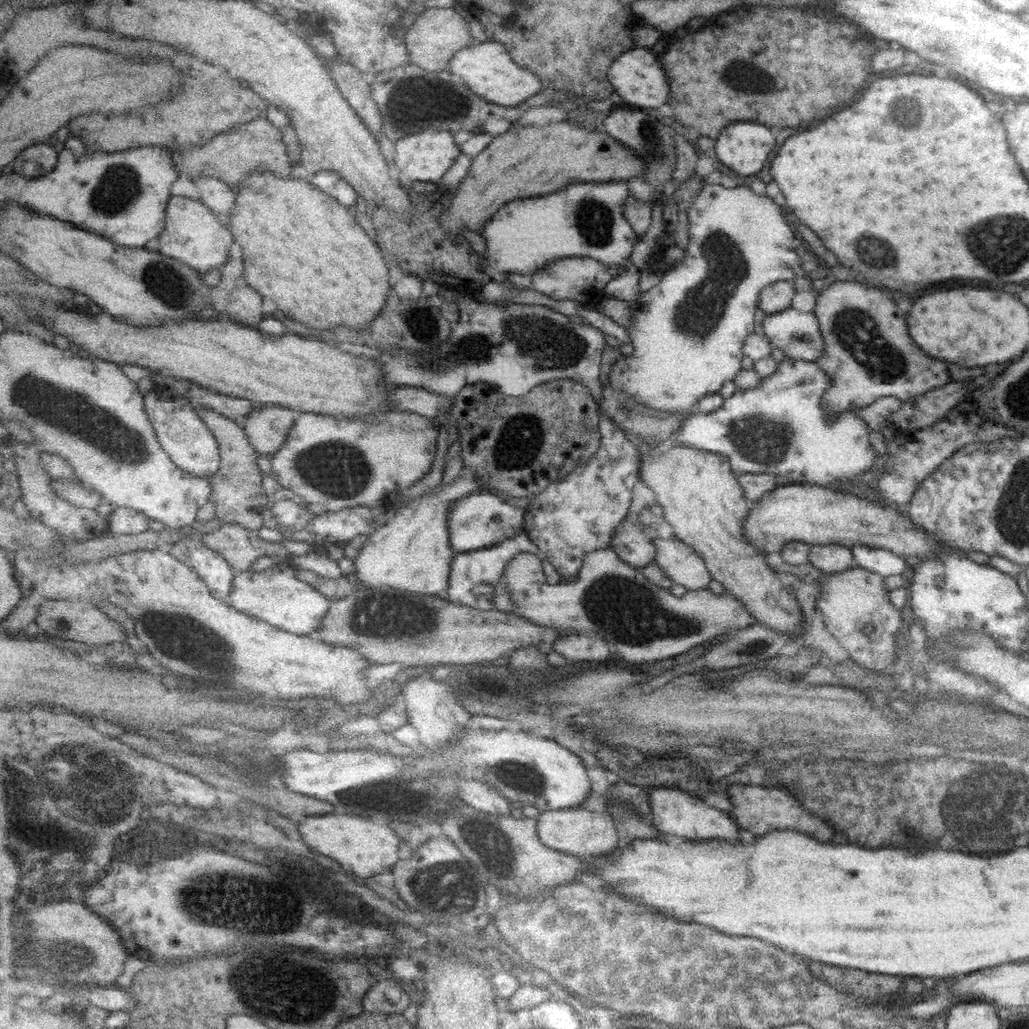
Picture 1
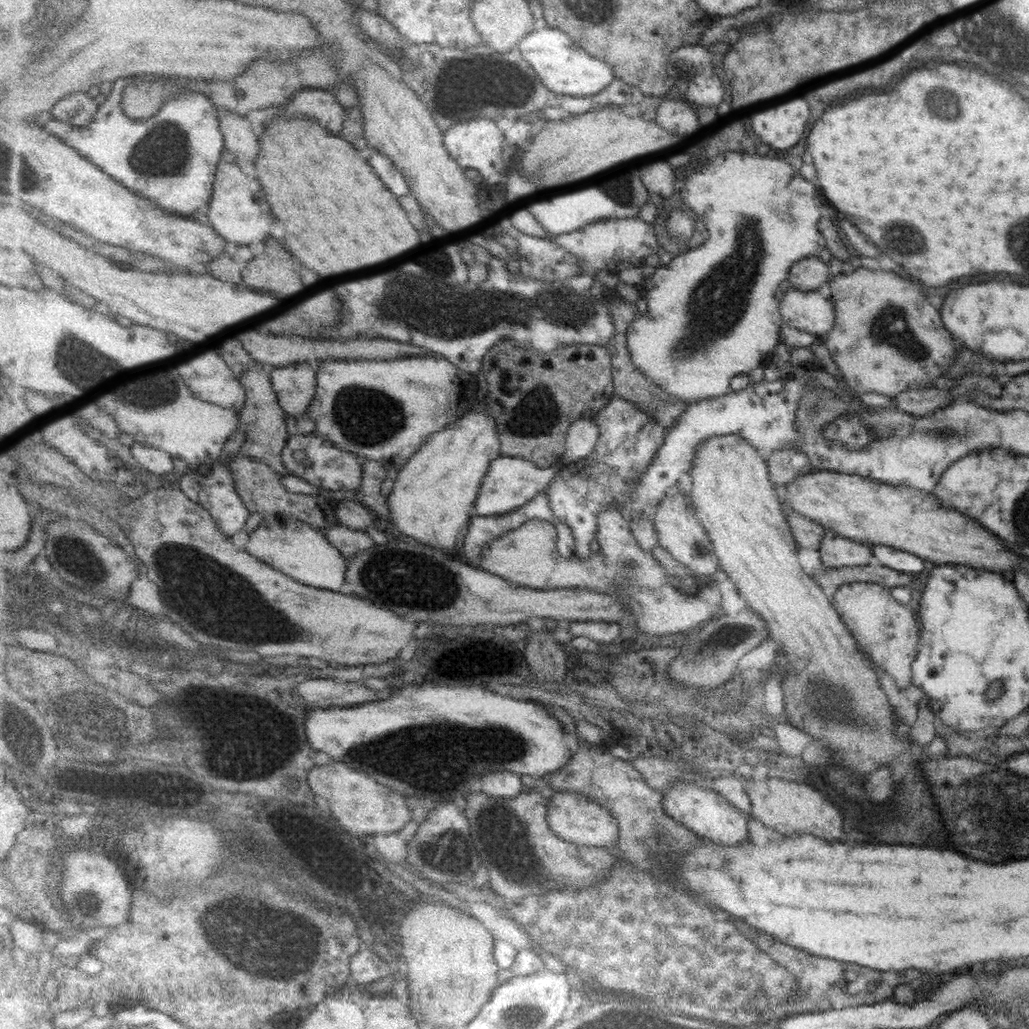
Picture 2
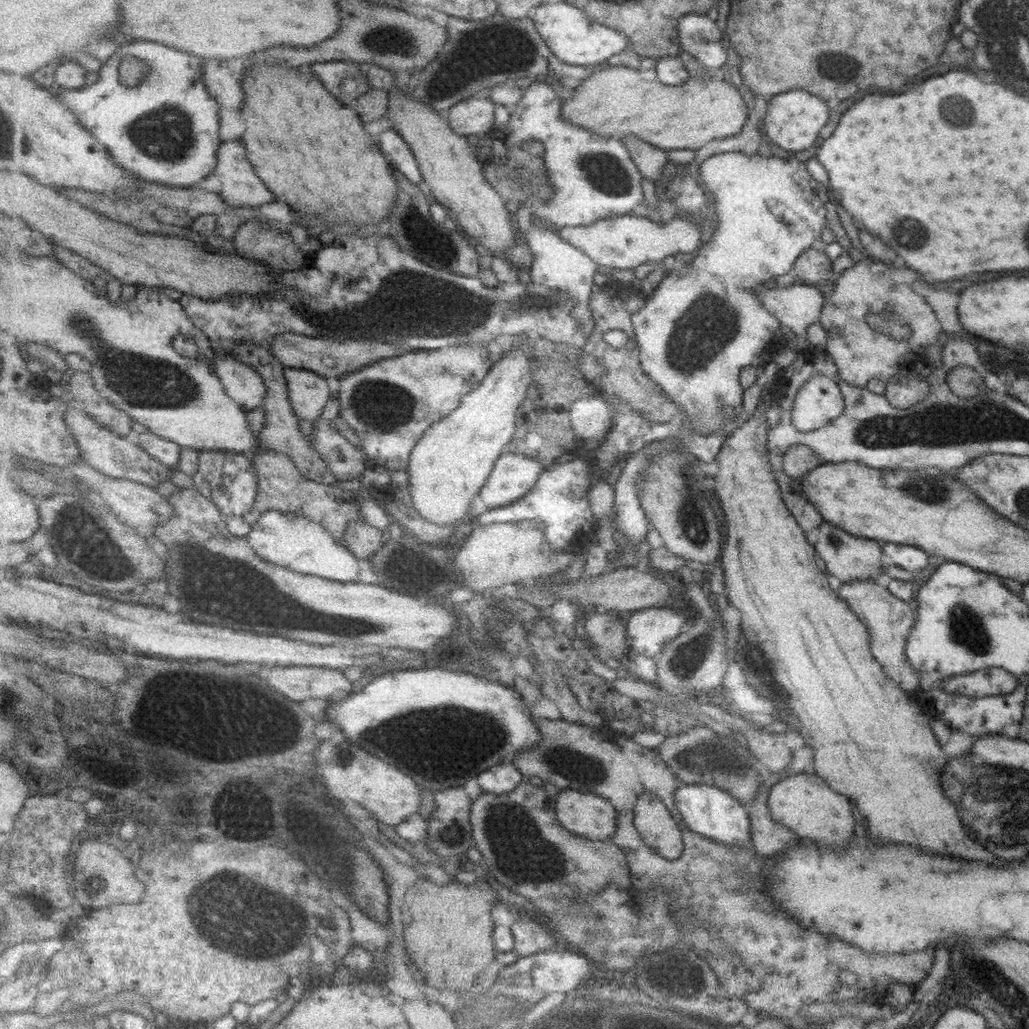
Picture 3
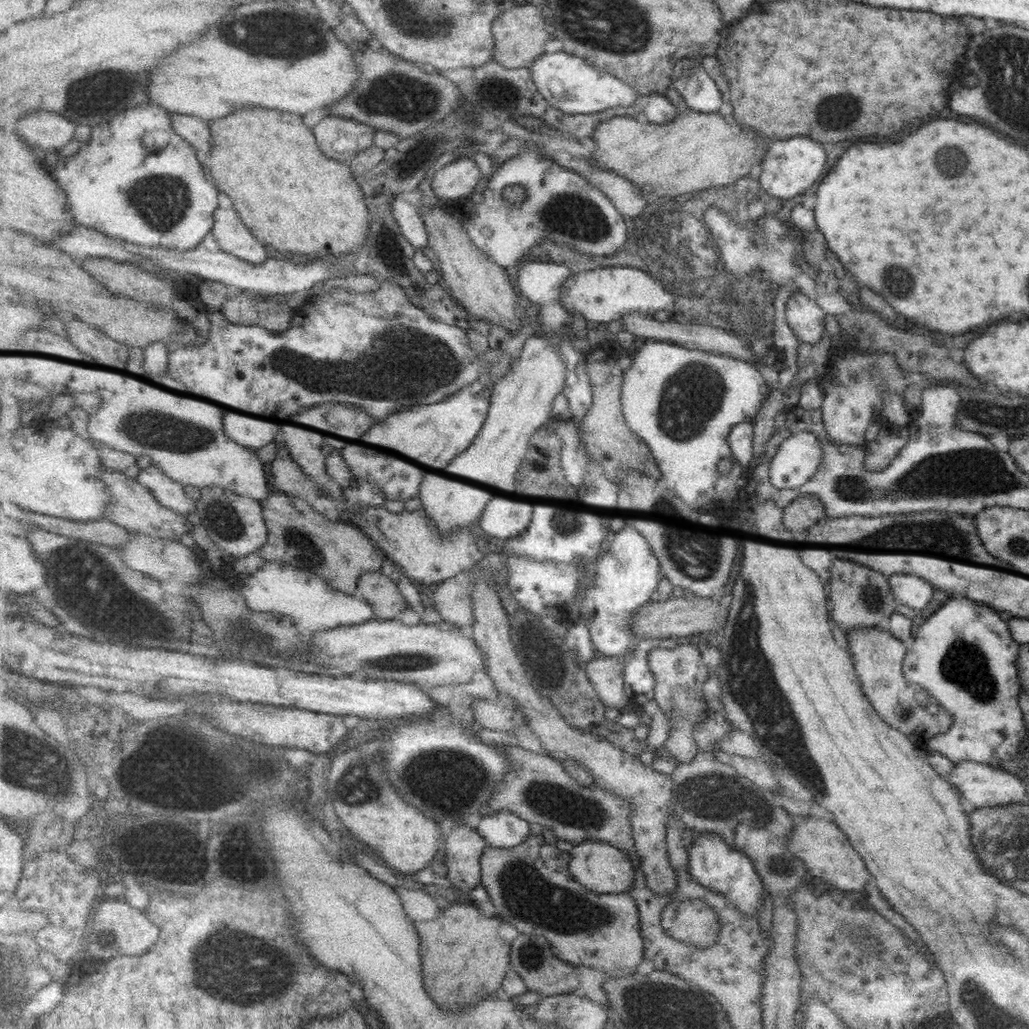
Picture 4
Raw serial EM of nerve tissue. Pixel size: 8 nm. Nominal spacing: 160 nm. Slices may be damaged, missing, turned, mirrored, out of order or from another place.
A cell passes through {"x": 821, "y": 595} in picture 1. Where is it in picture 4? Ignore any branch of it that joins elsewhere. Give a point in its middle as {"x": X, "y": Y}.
{"x": 879, "y": 658}

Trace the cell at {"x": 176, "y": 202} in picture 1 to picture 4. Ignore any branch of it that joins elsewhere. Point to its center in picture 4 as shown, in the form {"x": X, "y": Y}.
{"x": 237, "y": 239}

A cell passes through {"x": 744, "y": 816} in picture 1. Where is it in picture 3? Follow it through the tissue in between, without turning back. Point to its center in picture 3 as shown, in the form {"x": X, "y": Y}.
{"x": 802, "y": 801}

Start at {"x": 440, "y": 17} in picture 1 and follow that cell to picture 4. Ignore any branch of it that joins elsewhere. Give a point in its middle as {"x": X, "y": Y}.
{"x": 522, "y": 32}

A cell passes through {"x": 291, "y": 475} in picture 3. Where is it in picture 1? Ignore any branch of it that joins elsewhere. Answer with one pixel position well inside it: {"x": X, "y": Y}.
{"x": 244, "y": 548}

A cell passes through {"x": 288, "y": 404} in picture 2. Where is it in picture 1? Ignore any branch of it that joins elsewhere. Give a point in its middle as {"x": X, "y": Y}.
{"x": 269, "y": 427}

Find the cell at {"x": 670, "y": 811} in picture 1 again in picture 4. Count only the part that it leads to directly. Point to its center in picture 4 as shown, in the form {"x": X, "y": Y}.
{"x": 717, "y": 867}

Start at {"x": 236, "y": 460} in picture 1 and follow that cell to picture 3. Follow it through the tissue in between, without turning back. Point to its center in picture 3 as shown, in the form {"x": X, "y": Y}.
{"x": 282, "y": 433}

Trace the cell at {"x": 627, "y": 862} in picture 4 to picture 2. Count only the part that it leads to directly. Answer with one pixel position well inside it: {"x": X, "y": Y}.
{"x": 578, "y": 818}

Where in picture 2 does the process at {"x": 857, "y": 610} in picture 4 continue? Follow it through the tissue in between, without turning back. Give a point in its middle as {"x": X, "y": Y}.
{"x": 835, "y": 551}

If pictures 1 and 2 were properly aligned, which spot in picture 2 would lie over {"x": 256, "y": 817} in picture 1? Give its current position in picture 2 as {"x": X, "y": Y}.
{"x": 254, "y": 769}

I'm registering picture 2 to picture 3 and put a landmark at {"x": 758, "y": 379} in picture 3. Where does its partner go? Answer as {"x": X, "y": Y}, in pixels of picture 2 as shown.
{"x": 754, "y": 386}

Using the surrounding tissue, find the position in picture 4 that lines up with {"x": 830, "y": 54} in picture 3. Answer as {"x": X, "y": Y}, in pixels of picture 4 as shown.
{"x": 820, "y": 99}

